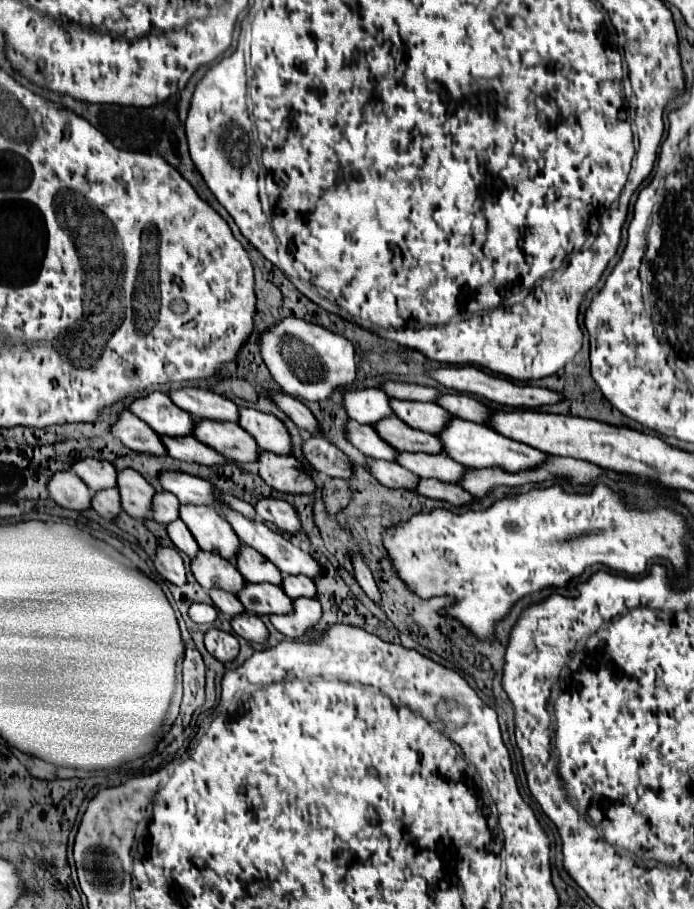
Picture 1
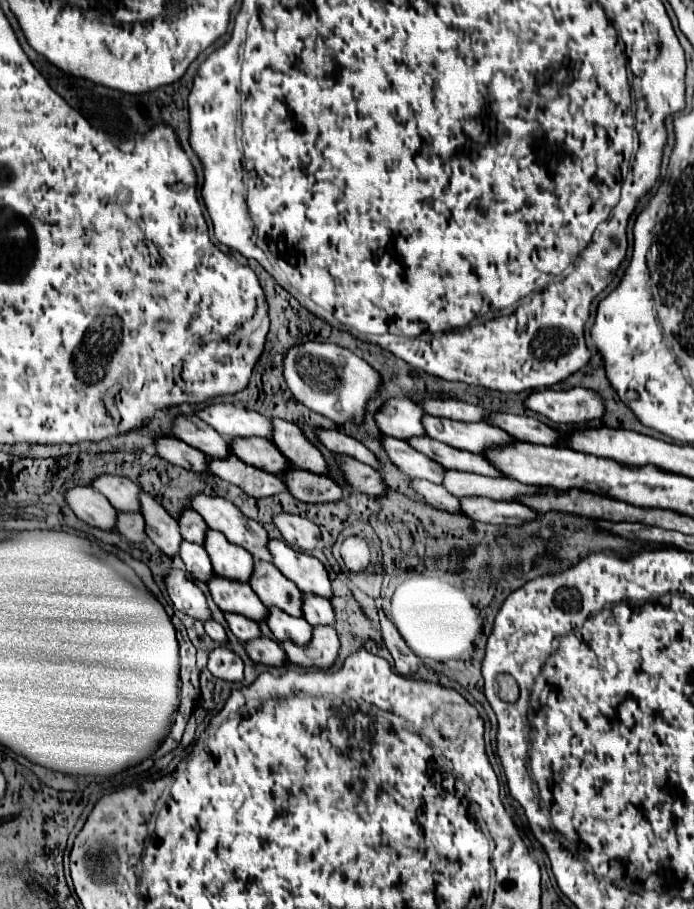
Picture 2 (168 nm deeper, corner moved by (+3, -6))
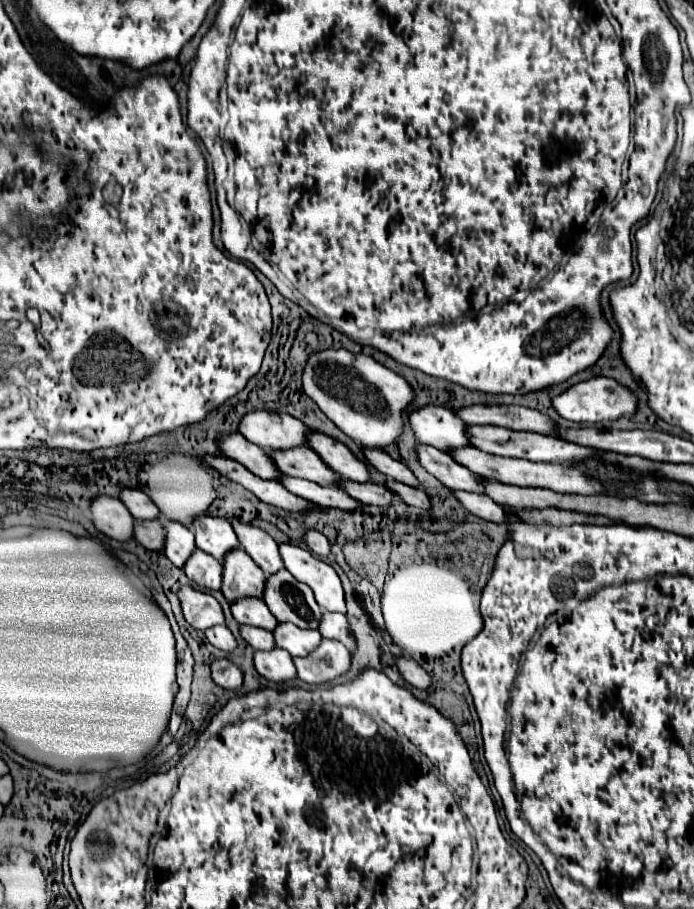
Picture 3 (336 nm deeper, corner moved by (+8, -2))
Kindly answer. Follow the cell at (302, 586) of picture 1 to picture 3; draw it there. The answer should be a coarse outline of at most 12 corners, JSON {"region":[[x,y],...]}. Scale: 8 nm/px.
{"region":[[323,612],[319,632],[323,638],[355,646],[347,618],[339,612]]}

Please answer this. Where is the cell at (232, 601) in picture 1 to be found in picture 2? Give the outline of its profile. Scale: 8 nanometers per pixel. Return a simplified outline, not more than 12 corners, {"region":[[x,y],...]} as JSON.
{"region":[[226,614],[234,636],[244,644],[262,636],[258,624],[240,616]]}

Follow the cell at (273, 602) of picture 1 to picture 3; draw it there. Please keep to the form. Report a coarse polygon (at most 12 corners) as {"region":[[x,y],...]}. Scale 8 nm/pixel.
{"region":[[289,622],[273,630],[275,644],[305,656],[321,642],[317,630]]}

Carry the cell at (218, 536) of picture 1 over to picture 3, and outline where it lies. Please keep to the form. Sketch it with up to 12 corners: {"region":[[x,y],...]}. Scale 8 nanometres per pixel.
{"region":[[241,548],[223,558],[223,596],[261,598],[265,572]]}

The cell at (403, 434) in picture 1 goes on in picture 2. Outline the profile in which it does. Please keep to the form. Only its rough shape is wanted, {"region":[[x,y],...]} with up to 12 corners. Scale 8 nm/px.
{"region":[[410,438],[422,454],[450,470],[502,478],[490,460],[432,438]]}

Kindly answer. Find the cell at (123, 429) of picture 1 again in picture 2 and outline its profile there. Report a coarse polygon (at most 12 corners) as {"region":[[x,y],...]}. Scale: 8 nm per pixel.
{"region":[[158,438],[160,458],[206,472],[206,454],[178,438]]}

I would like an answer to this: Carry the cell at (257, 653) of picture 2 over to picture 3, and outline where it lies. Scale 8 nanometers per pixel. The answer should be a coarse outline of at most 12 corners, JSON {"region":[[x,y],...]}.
{"region":[[259,650],[255,668],[271,682],[297,678],[287,650]]}

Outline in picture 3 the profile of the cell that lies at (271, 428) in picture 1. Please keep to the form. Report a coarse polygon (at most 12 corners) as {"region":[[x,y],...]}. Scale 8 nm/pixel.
{"region":[[309,432],[305,444],[341,478],[367,482],[367,466],[341,442]]}

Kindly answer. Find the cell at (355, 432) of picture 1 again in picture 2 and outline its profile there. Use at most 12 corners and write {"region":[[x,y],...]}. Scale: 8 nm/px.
{"region":[[386,436],[390,460],[410,478],[442,484],[446,468]]}

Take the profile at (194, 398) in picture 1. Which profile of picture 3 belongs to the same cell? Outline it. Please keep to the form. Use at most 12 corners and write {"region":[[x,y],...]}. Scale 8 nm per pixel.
{"region":[[255,410],[237,430],[261,450],[305,444],[309,428],[285,414]]}

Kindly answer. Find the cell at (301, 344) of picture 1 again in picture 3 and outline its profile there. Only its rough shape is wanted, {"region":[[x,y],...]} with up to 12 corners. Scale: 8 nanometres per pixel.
{"region":[[313,352],[303,392],[349,438],[385,448],[413,390],[371,356]]}

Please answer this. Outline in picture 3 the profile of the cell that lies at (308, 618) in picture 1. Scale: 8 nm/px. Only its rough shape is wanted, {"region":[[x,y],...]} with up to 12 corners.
{"region":[[323,638],[303,658],[293,658],[297,676],[323,684],[345,674],[351,654]]}

